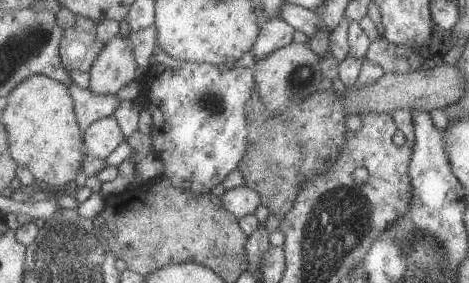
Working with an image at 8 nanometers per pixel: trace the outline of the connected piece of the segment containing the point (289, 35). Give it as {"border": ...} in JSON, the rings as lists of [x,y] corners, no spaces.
{"border":[[[282,17],[270,18],[261,28],[260,36],[254,45],[254,60],[269,57],[279,48],[288,46],[294,42],[296,29]]]}

